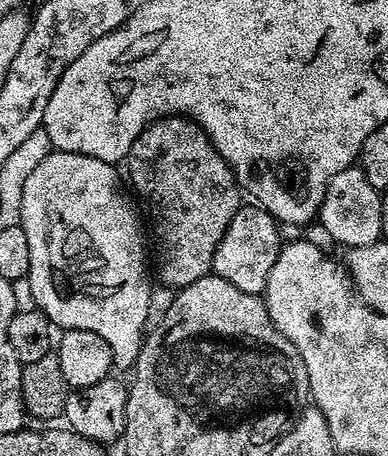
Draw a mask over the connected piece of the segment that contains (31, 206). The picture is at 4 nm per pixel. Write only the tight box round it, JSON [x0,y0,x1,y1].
[19,151,151,370]

